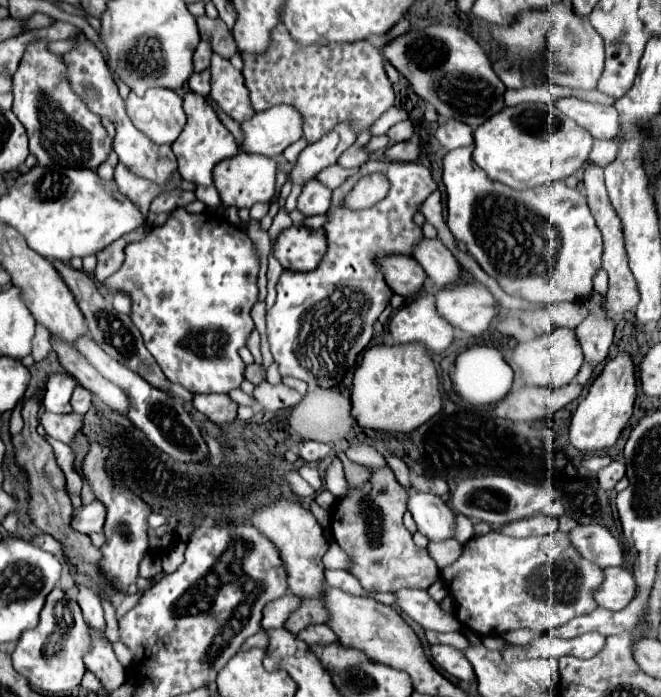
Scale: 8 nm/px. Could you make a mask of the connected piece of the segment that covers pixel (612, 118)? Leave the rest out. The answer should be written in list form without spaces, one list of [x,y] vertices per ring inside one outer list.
[[[558,97],[554,101],[556,109],[560,109],[566,117],[574,119],[580,127],[588,129],[596,139],[616,141],[620,133],[618,111],[614,105],[606,107],[600,103],[588,103],[578,97]]]

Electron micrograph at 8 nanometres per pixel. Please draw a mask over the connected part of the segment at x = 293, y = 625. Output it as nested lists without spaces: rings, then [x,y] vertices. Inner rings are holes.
[[[302,597],[300,607],[286,619],[284,629],[288,629],[290,633],[300,633],[304,627],[308,625],[316,625],[316,623],[324,623],[324,619],[328,619],[328,613],[324,611],[324,603],[320,599],[308,599]]]

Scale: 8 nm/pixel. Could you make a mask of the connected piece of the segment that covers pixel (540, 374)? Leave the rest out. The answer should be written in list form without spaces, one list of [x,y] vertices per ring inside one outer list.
[[[556,327],[550,335],[546,333],[532,341],[518,343],[518,347],[514,349],[514,361],[522,369],[522,379],[528,385],[554,389],[554,387],[562,387],[570,383],[576,377],[580,365],[584,363],[584,355],[580,351],[580,341],[576,339],[576,331],[566,329],[566,327]]]

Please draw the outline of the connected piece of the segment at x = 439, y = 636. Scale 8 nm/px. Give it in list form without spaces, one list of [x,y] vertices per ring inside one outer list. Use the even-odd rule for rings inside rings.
[[[426,631],[426,639],[428,639],[428,643],[432,645],[432,643],[448,643],[448,645],[454,645],[456,649],[464,649],[466,645],[468,645],[468,639],[460,633],[460,631],[456,631],[456,633],[434,633],[434,631]]]

